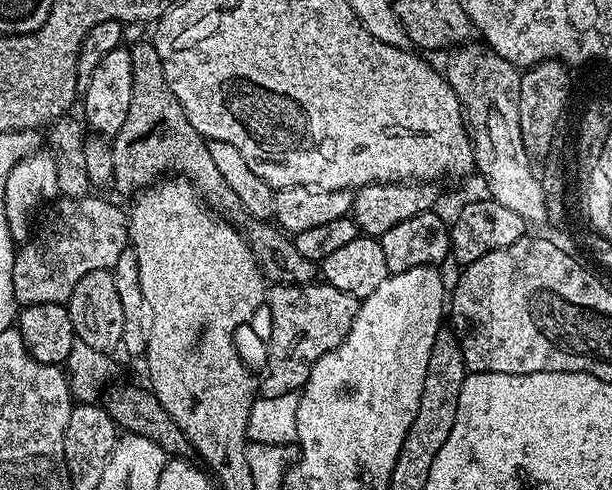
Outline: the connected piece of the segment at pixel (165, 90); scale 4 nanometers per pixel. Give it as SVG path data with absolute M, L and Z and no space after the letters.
M151 42L132 45L131 66L134 74L134 94L126 121L112 137L111 151L115 158L112 187L121 192L136 194L158 183L170 174L184 178L196 188L201 199L243 233L246 242L257 259L266 281L273 284L311 284L318 279L318 265L311 258L303 258L295 250L292 239L272 223L255 220L239 202L231 186L227 186L223 174L211 159L211 150L204 136L191 126L179 98L163 74L163 62L159 50Z

